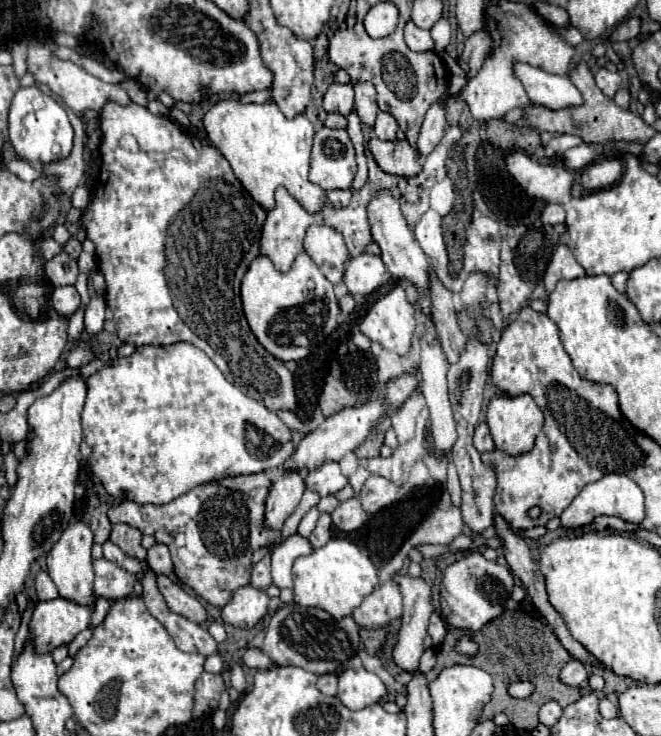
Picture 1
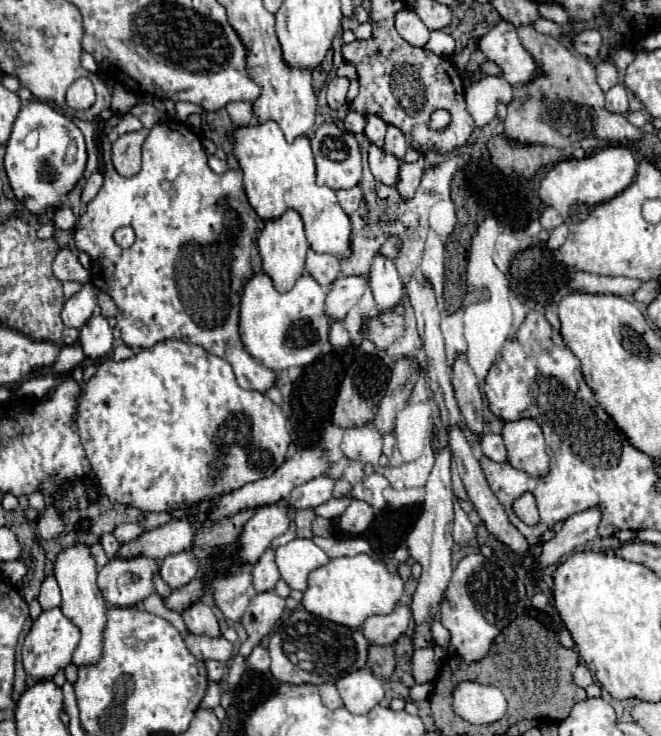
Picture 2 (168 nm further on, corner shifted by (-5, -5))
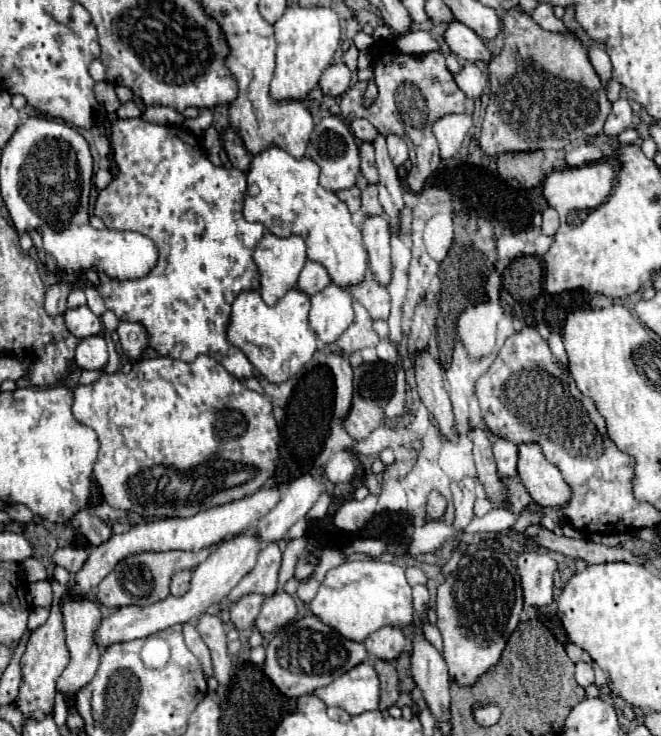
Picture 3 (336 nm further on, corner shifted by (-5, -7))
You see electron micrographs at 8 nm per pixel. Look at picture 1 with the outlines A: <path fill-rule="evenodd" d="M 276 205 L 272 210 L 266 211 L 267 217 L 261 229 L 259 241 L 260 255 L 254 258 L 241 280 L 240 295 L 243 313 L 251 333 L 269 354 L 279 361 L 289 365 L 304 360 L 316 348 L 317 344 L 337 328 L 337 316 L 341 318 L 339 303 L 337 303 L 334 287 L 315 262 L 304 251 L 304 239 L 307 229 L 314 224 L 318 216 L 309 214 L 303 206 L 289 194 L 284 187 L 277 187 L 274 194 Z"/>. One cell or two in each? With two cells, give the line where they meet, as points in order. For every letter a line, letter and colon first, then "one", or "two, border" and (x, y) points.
A: two, border (303, 250), (294, 259), (292, 266), (283, 272), (279, 271), (263, 253), (260, 254)

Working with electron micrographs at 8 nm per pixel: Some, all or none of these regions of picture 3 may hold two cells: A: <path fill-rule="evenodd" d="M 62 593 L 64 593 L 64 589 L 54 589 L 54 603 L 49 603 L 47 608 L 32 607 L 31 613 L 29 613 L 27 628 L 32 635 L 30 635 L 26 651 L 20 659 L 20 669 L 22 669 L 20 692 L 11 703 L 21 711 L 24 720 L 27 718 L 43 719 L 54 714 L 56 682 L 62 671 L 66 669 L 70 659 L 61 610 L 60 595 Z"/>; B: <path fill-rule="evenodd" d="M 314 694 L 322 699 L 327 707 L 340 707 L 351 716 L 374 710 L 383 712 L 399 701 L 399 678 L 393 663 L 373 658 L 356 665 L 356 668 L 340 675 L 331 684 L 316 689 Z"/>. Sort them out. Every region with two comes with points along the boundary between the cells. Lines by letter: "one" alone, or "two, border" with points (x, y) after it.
A: two, border (48, 607), (49, 614), (46, 620), (32, 633)
B: two, border (372, 659), (371, 663), (379, 683), (379, 709)

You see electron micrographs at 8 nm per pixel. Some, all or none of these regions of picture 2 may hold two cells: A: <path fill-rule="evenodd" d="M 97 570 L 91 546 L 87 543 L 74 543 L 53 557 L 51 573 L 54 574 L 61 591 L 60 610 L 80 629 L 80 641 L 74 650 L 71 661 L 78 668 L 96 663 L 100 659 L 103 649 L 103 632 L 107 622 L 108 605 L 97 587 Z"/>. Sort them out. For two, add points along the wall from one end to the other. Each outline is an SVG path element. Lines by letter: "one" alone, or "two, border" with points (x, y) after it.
A: one

